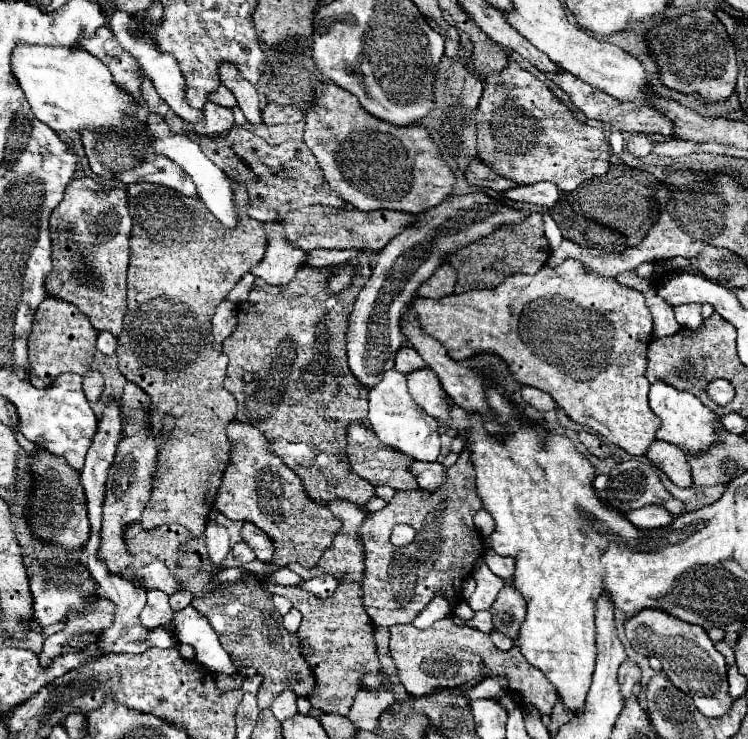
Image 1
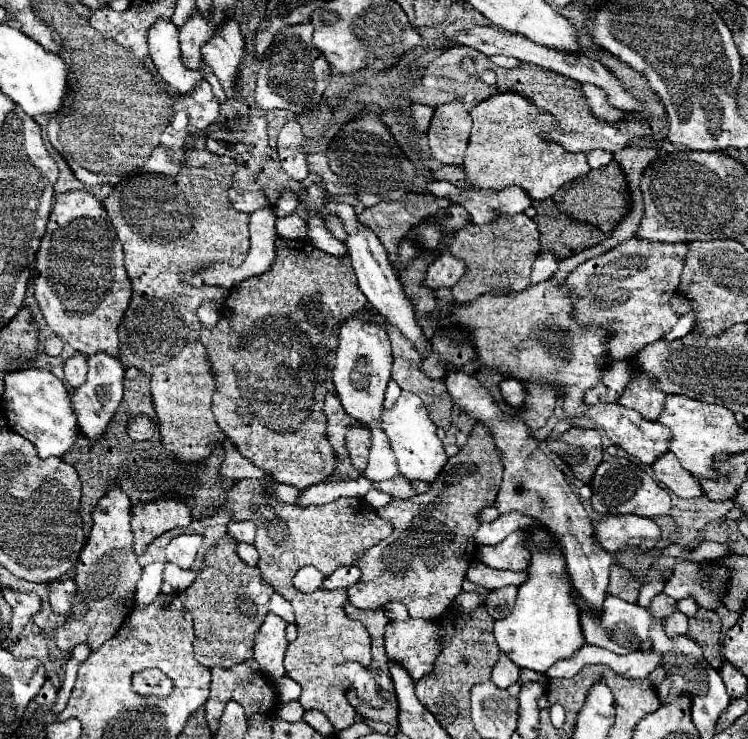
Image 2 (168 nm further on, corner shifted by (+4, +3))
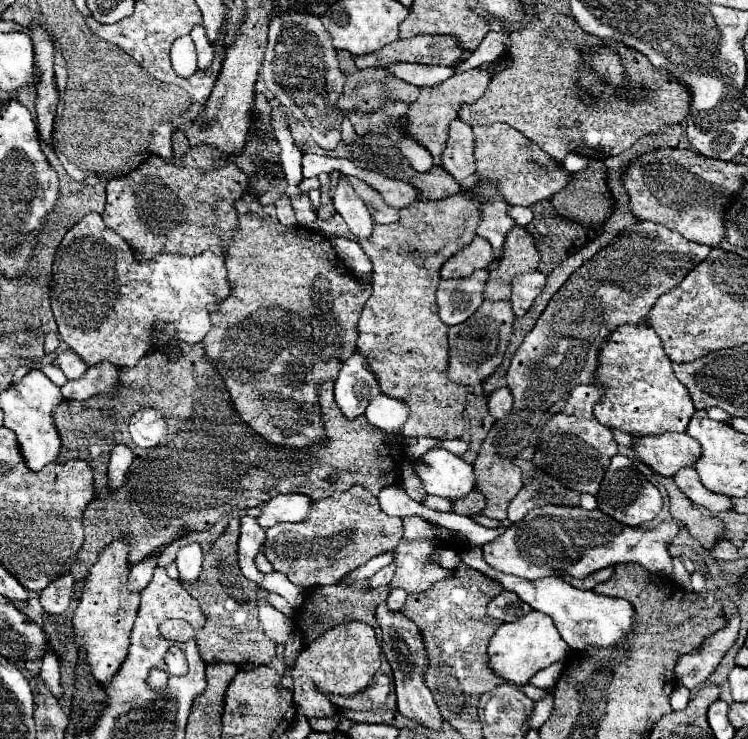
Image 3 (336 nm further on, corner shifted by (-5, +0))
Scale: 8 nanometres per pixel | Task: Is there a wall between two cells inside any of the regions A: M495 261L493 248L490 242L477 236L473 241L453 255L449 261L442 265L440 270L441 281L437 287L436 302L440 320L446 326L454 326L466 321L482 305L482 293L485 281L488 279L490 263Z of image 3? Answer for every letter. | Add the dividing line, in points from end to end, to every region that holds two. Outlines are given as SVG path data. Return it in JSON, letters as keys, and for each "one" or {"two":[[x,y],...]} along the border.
{"A":{"two":[[486,269],[480,268],[468,276],[441,280]]}}

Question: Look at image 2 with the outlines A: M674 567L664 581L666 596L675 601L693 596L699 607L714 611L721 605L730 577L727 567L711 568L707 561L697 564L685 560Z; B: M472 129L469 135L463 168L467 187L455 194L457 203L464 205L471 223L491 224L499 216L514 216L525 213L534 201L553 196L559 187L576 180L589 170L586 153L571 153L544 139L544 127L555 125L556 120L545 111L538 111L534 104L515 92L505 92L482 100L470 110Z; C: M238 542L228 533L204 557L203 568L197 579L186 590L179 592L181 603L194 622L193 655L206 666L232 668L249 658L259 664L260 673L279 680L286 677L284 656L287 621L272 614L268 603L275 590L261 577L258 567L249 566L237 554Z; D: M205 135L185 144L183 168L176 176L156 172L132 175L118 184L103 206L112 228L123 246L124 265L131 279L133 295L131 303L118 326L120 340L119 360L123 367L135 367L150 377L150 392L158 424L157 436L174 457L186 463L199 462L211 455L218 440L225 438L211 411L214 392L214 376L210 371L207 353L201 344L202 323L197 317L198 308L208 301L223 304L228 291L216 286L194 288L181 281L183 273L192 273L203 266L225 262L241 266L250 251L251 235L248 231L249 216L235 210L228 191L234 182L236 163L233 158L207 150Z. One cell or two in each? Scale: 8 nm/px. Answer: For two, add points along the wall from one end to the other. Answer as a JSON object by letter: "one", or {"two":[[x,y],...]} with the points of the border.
{"A":"one","B":{"two":[[463,190],[471,188],[498,191],[510,185],[515,185],[524,189],[533,201]]},"C":{"two":[[269,610],[256,629],[252,648],[253,657]]},"D":"one"}

